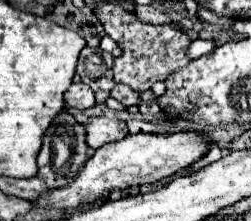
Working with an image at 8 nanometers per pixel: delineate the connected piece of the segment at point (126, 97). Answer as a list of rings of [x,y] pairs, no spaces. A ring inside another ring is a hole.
[[[115,84],[113,90],[111,90],[111,96],[113,96],[115,100],[119,100],[123,106],[133,106],[133,104],[137,104],[137,100],[139,100],[139,92],[131,90],[131,88],[125,86],[125,84]]]

